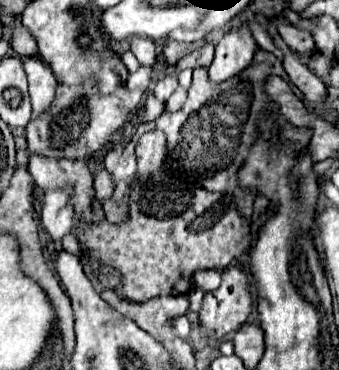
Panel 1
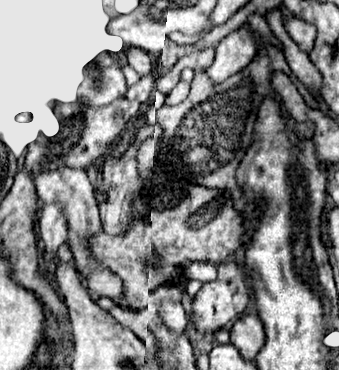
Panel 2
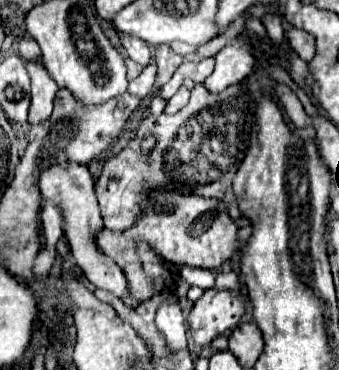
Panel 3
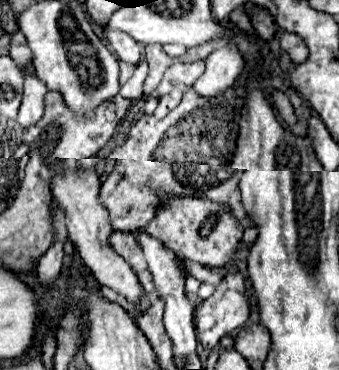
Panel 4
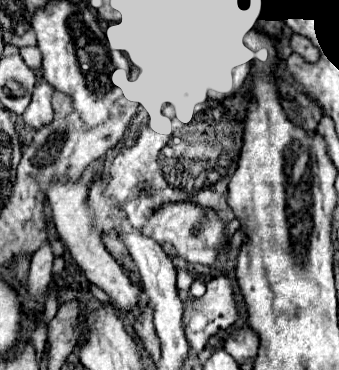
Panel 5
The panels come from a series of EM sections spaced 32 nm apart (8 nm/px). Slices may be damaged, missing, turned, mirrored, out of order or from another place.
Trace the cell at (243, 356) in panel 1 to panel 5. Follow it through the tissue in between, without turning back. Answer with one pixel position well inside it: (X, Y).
(243, 344)

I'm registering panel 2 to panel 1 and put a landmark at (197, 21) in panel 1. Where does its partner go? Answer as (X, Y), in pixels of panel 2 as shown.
(196, 22)

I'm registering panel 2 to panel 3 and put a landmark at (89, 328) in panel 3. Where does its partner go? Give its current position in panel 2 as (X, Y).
(89, 336)

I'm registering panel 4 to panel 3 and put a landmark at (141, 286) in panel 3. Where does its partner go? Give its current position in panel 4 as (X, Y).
(150, 285)

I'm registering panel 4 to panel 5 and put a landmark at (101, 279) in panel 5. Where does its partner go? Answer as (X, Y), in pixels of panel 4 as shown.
(110, 278)

